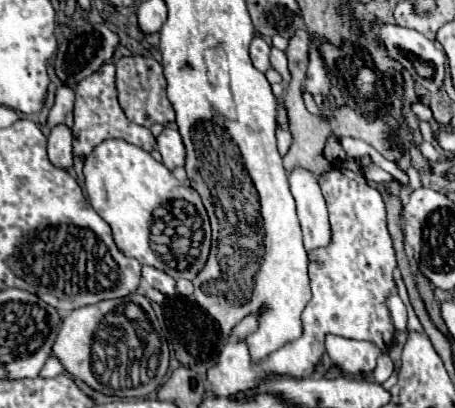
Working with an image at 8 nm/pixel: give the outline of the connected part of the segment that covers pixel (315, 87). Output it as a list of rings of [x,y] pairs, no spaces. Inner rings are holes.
[[[311,45],[311,53],[309,53],[309,69],[307,69],[307,77],[303,83],[305,91],[309,91],[311,95],[329,95],[329,87],[331,87],[331,79],[325,71],[323,59],[319,57],[319,51],[315,49],[315,45]]]

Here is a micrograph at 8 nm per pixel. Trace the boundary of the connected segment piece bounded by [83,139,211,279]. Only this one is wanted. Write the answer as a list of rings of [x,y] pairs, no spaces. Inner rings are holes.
[[[107,139],[101,141],[83,161],[83,175],[85,175],[85,191],[93,205],[93,209],[109,223],[113,229],[115,245],[127,257],[137,259],[141,265],[151,265],[155,269],[165,271],[173,279],[193,279],[203,269],[207,261],[207,253],[211,247],[211,229],[205,207],[191,187],[179,183],[173,173],[159,161],[151,157],[145,149],[139,149],[127,141]],[[183,199],[195,207],[195,221],[193,227],[185,227],[183,235],[175,233],[175,237],[167,239],[165,243],[153,243],[151,237],[151,223],[153,211],[167,203]]]

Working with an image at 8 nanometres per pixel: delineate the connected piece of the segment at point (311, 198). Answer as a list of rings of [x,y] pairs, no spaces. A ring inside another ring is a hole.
[[[295,169],[289,175],[289,185],[297,203],[305,249],[313,251],[319,247],[327,247],[331,243],[331,223],[315,175],[307,173],[305,169]]]

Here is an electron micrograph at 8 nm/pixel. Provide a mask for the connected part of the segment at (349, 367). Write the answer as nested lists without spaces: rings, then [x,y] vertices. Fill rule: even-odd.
[[[327,335],[325,347],[333,363],[337,363],[345,373],[367,373],[375,367],[381,349],[371,341],[347,339],[339,335]]]

